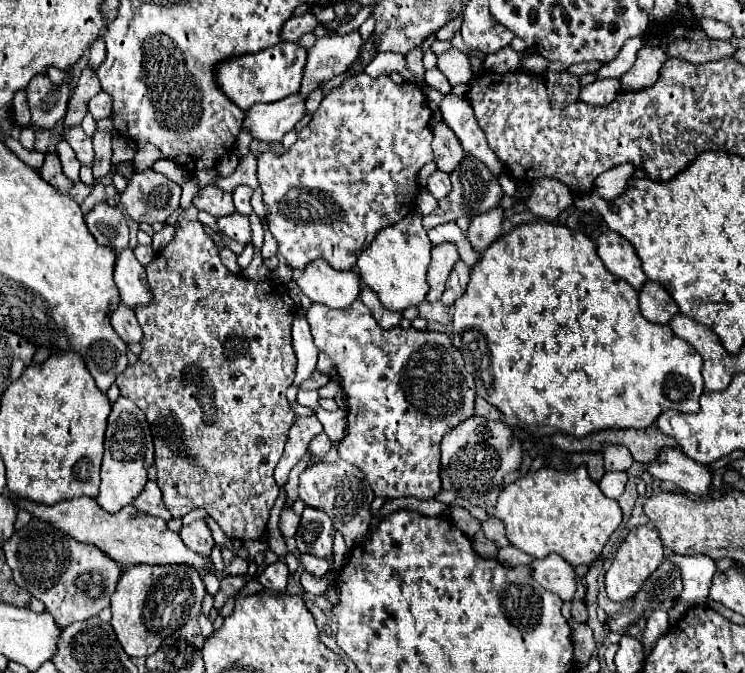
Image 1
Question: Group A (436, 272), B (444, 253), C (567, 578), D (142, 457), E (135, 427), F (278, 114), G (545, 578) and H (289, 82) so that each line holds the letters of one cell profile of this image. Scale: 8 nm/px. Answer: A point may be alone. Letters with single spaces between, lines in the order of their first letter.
A B
C G
D E
F
H

